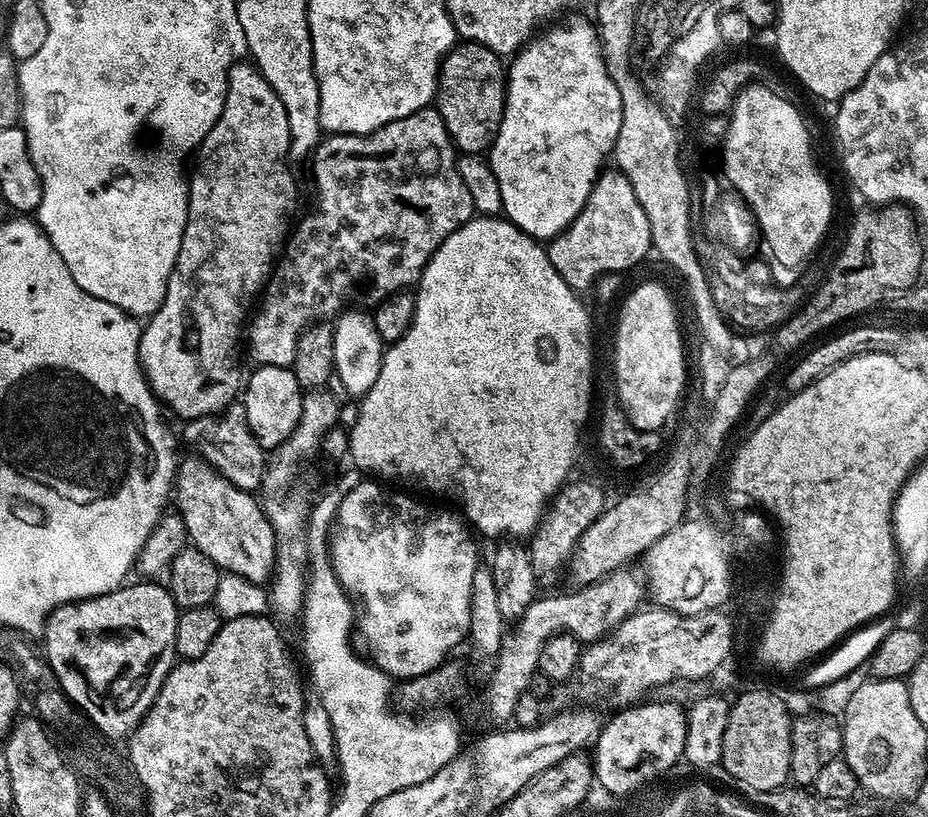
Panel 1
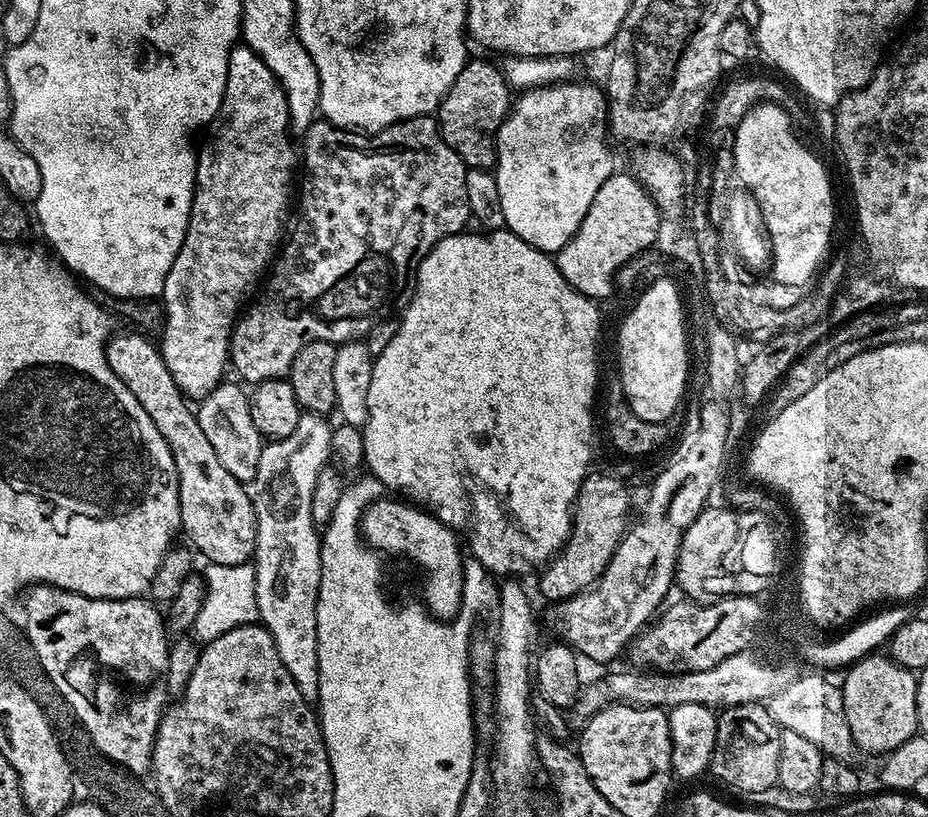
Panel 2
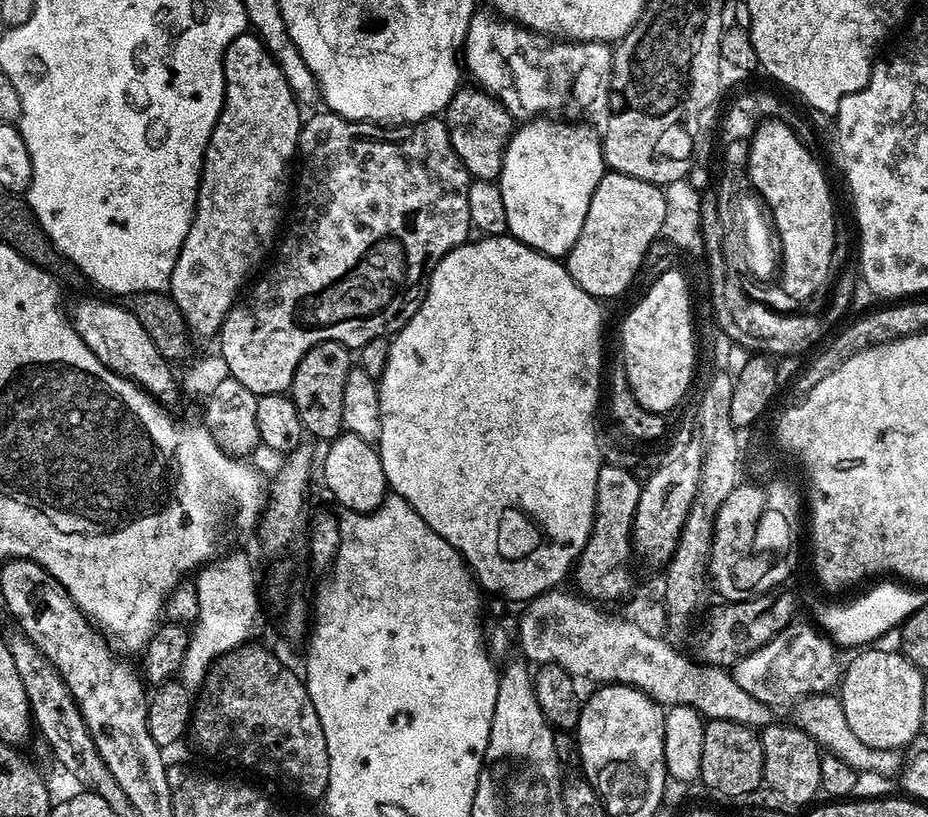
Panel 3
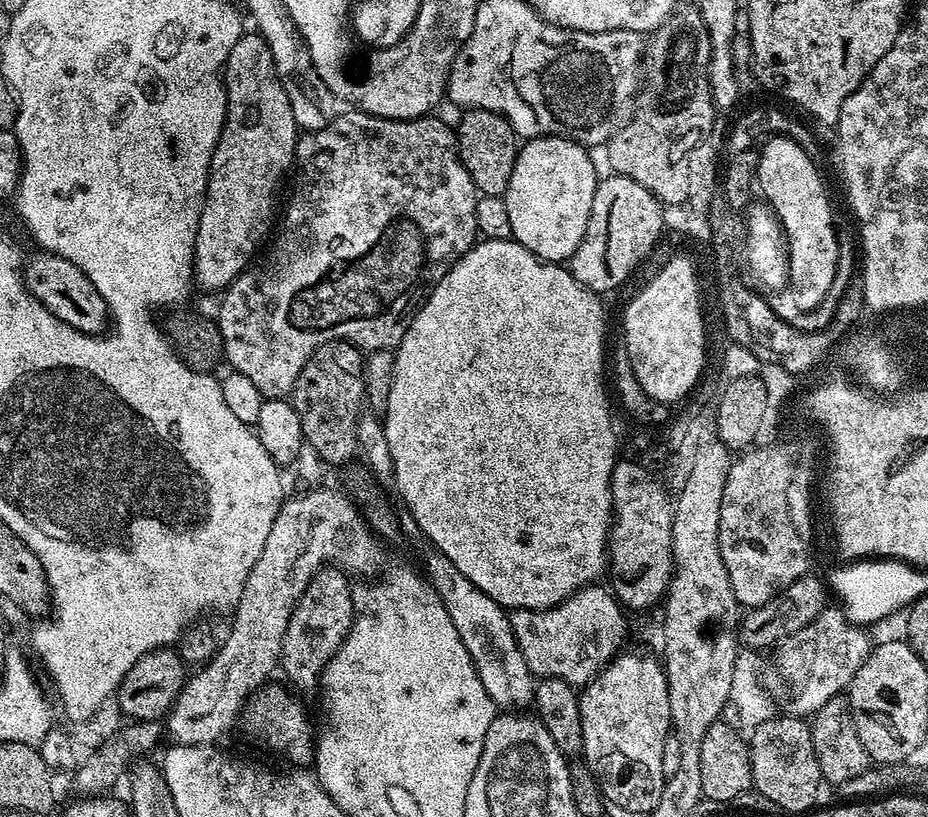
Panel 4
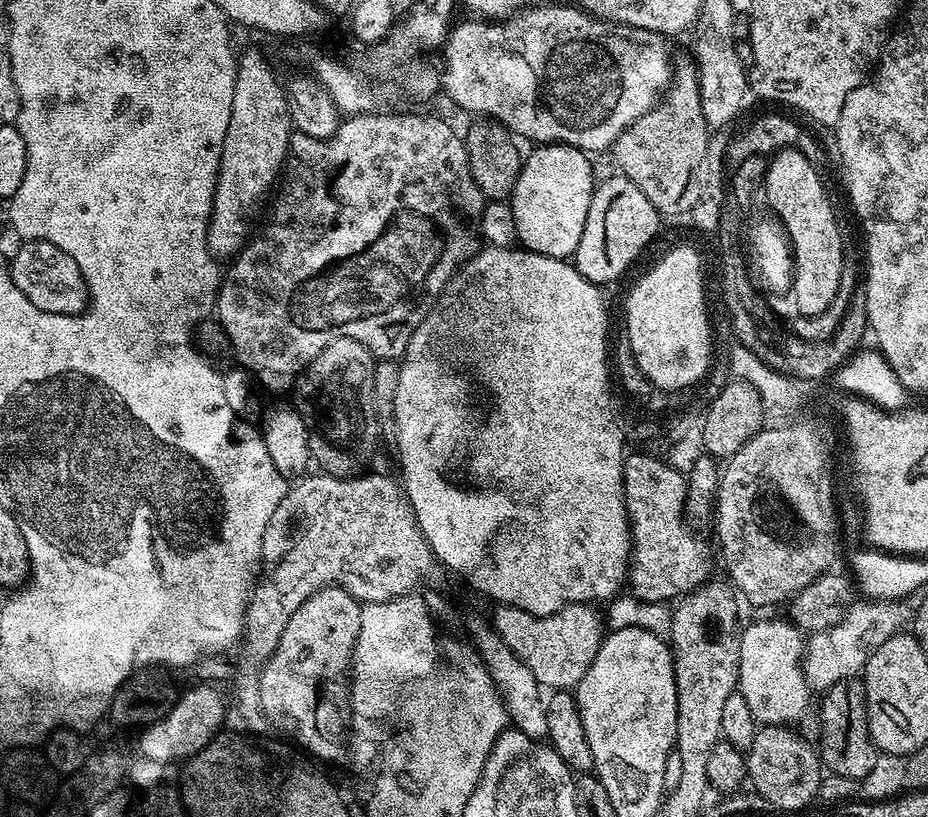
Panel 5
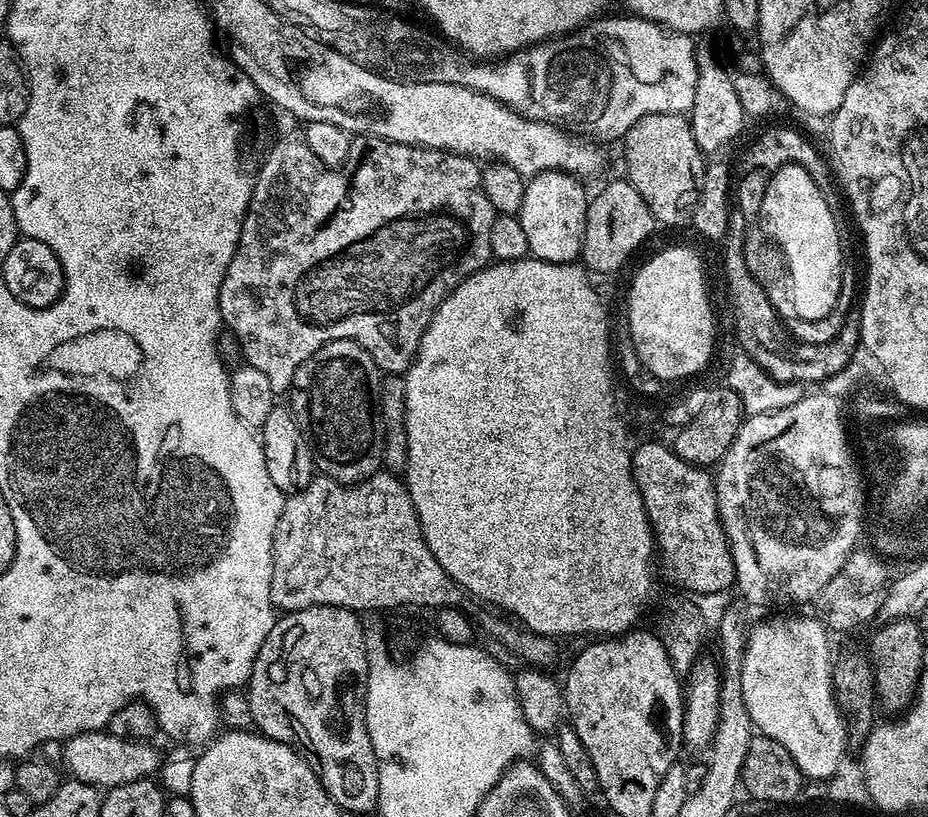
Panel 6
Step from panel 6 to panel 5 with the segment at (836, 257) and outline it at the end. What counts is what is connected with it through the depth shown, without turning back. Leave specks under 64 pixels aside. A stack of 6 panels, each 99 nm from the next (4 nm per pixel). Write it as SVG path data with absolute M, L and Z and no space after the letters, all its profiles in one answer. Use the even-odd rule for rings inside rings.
M784 148L767 161L768 173L764 177L763 195L768 195L768 204L773 208L775 219L783 225L791 240L795 259L795 274L798 276L796 298L801 316L818 316L834 300L838 293L839 279L843 270L843 242L839 240L835 225L834 206L828 201L828 192L820 181L821 173L796 148Z

